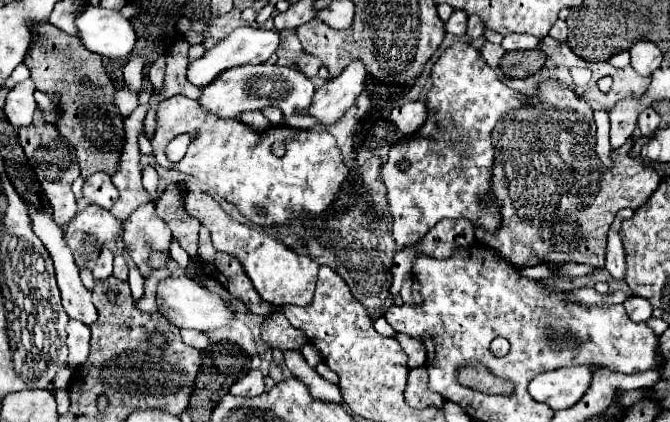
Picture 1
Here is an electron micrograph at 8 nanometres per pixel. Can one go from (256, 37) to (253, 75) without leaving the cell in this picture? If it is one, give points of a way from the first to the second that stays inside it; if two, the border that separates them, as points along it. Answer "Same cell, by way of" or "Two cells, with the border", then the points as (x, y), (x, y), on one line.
Two cells, with the border (201, 90), (211, 84), (212, 81), (215, 81), (215, 78), (219, 77), (220, 73), (226, 72), (231, 68), (259, 65), (267, 62)

